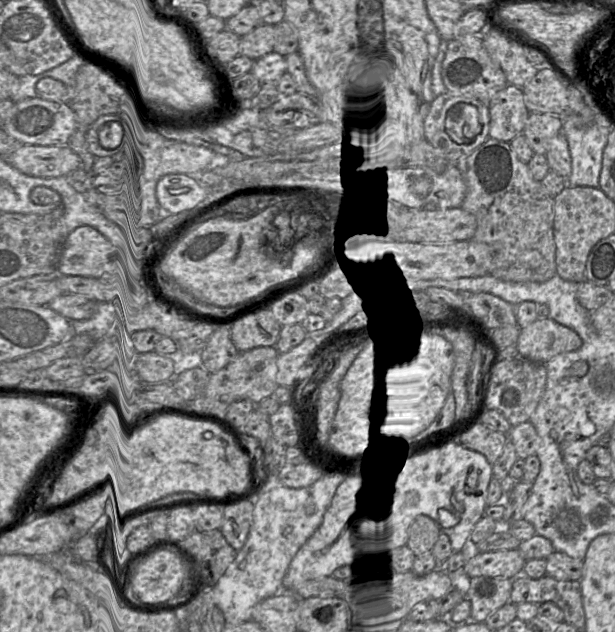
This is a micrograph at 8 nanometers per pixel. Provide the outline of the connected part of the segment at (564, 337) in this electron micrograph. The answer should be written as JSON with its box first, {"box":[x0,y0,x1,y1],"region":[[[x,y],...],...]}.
{"box":[516,316,582,363],"region":[[[548,316],[521,328],[516,346],[521,358],[546,363],[558,354],[572,352],[582,345],[580,336]]]}

